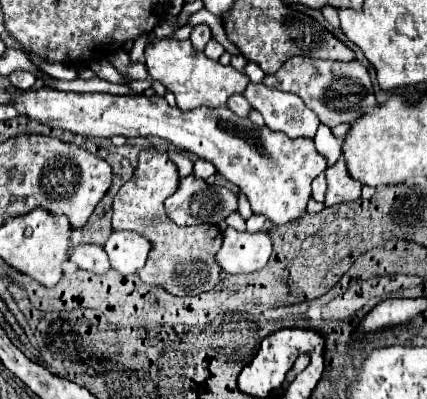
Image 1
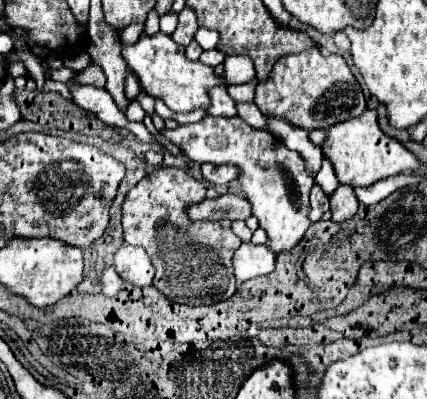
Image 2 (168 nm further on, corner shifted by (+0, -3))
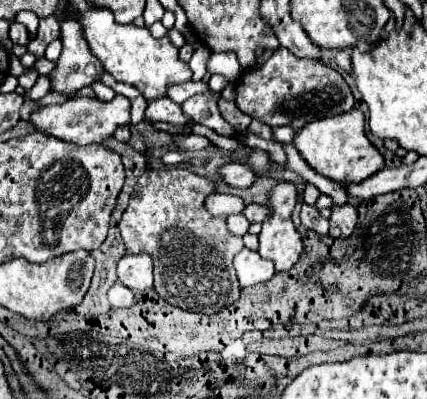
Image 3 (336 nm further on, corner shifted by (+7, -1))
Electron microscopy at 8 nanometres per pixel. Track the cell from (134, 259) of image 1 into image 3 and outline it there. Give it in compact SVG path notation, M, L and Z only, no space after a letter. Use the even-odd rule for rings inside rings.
M125 254L117 262L117 276L131 290L149 290L153 286L153 264L149 254Z

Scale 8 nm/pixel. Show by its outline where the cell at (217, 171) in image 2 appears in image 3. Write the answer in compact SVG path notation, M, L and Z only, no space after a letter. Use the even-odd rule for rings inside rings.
M229 162L229 164L219 166L219 168L217 168L217 176L219 176L225 184L229 184L229 186L233 186L233 188L247 188L247 186L251 186L251 184L255 182L255 178L257 178L249 166L239 164L239 162Z

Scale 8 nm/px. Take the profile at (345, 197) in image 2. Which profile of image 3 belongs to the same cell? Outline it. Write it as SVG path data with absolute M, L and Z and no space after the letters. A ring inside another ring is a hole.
M349 202L343 204L343 206L333 206L331 208L331 218L329 218L329 224L331 224L331 230L329 234L331 236L339 236L339 238L345 238L345 236L351 236L355 226L357 226L357 210L355 206L351 206Z

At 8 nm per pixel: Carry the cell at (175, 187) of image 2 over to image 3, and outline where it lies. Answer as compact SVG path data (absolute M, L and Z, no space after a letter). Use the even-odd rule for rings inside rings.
M171 168L171 170L147 170L147 172L139 178L139 182L135 184L133 194L131 194L131 200L129 200L129 206L127 206L127 210L123 212L121 222L119 222L121 238L123 238L123 242L125 242L127 252L133 252L133 254L145 252L145 254L153 256L153 266L155 266L155 286L153 286L153 288L155 288L155 292L157 292L163 300L167 300L171 306L179 306L179 308L183 308L183 310L201 312L201 314L215 314L215 312L227 308L229 304L233 304L233 302L239 298L239 290L241 290L231 260L233 260L233 256L235 256L237 252L243 250L243 240L241 240L239 236L233 236L233 234L227 230L227 226L225 226L225 216L217 216L217 218L215 218L215 216L211 216L211 214L203 208L203 200L205 200L211 192L215 192L215 184L213 184L211 180L203 178L203 176L197 176L197 174L189 172L189 170L179 170L179 168Z

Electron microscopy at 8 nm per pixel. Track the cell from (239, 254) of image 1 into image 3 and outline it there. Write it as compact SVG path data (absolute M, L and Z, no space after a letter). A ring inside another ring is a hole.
M243 248L233 258L233 266L237 270L237 278L239 278L241 288L253 286L259 282L267 282L275 274L273 262L261 258L257 250L249 250L249 248Z

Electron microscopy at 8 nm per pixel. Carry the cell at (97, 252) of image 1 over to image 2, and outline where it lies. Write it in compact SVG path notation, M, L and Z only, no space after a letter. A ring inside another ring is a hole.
M106 268L102 272L102 278L100 278L100 284L102 284L102 292L110 298L114 298L120 290L122 290L122 278L118 276L118 272L114 268Z

